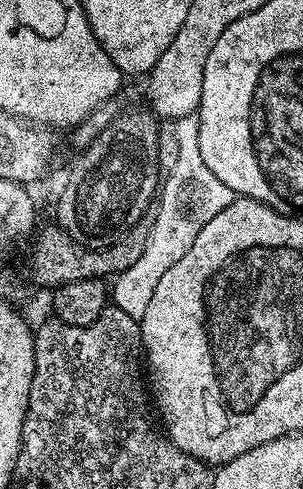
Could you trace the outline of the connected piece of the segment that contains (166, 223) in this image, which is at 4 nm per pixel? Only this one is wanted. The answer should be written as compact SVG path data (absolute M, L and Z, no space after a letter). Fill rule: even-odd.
M198 113L174 119L177 132L177 164L166 171L157 194L157 205L151 218L149 240L145 240L145 252L125 272L114 275L113 285L109 290L109 298L114 309L125 312L125 316L133 316L133 320L142 323L149 300L153 300L153 288L161 281L161 276L193 248L193 240L197 240L197 232L217 216L217 212L225 212L229 204L233 204L236 195L213 172L209 172L209 164L201 160L199 147ZM115 282L115 286L114 286Z

